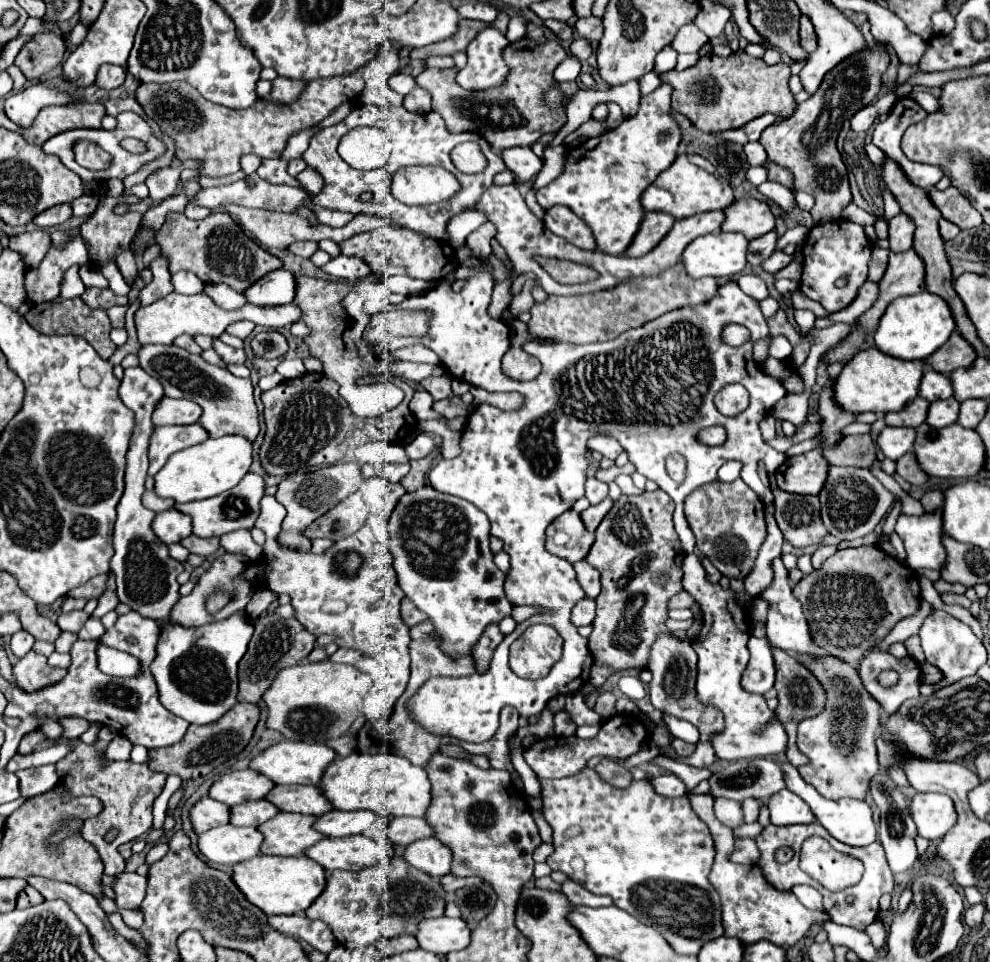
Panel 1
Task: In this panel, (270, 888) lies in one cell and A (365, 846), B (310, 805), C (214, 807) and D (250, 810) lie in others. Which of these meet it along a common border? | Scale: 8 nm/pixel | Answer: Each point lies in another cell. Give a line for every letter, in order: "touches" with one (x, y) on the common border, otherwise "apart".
A: touches (316, 862)
B: apart
C: apart
D: apart

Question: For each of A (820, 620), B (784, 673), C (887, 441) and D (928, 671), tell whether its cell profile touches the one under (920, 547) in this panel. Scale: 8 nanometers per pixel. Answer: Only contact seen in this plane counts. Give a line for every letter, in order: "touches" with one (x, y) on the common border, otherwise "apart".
A: touches (910, 567)
B: apart
C: apart
D: apart

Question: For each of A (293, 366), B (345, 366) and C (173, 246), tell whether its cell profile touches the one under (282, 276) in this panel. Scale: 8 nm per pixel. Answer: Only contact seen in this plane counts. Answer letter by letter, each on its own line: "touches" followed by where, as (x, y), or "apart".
A: apart
B: touches (295, 288)
C: touches (261, 276)

